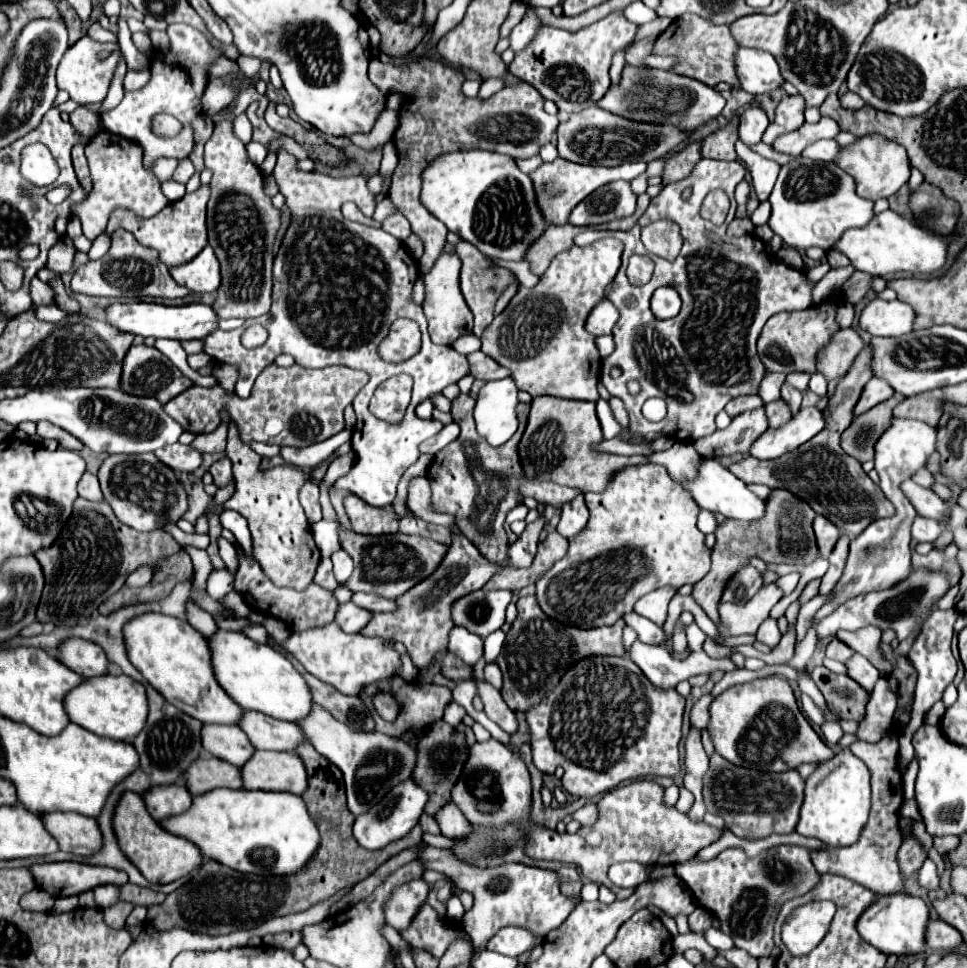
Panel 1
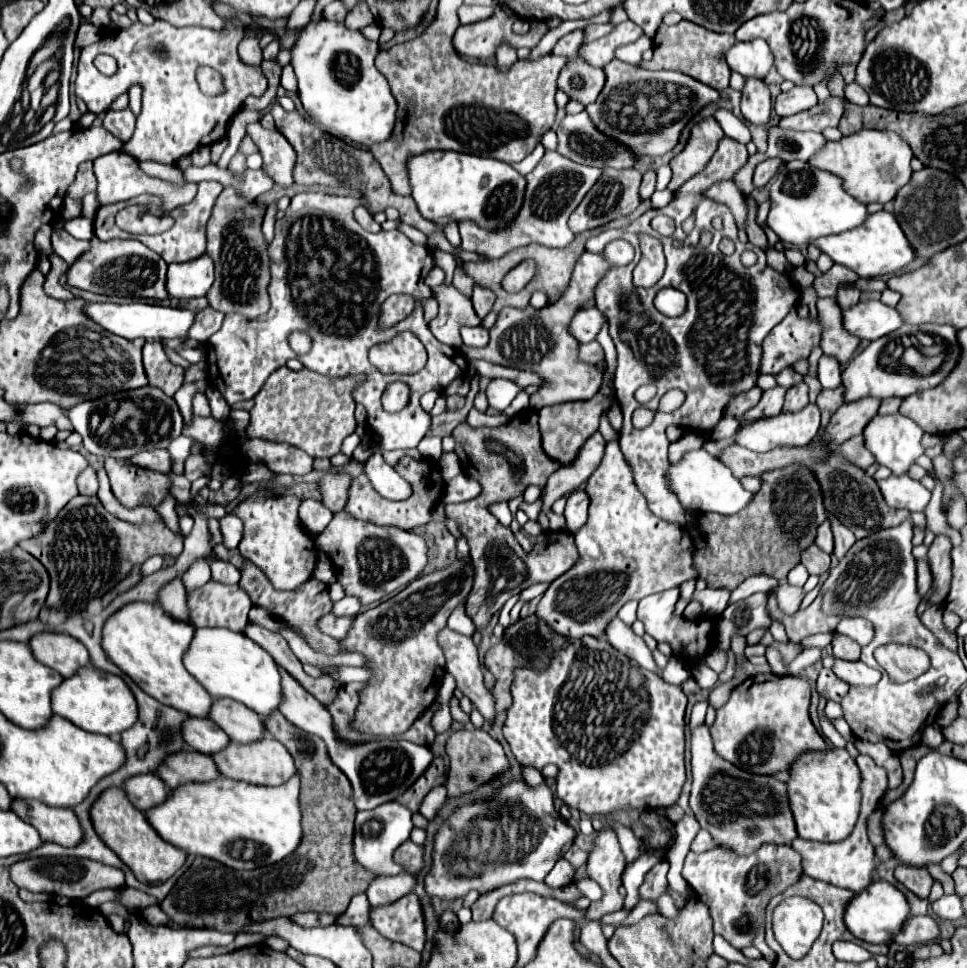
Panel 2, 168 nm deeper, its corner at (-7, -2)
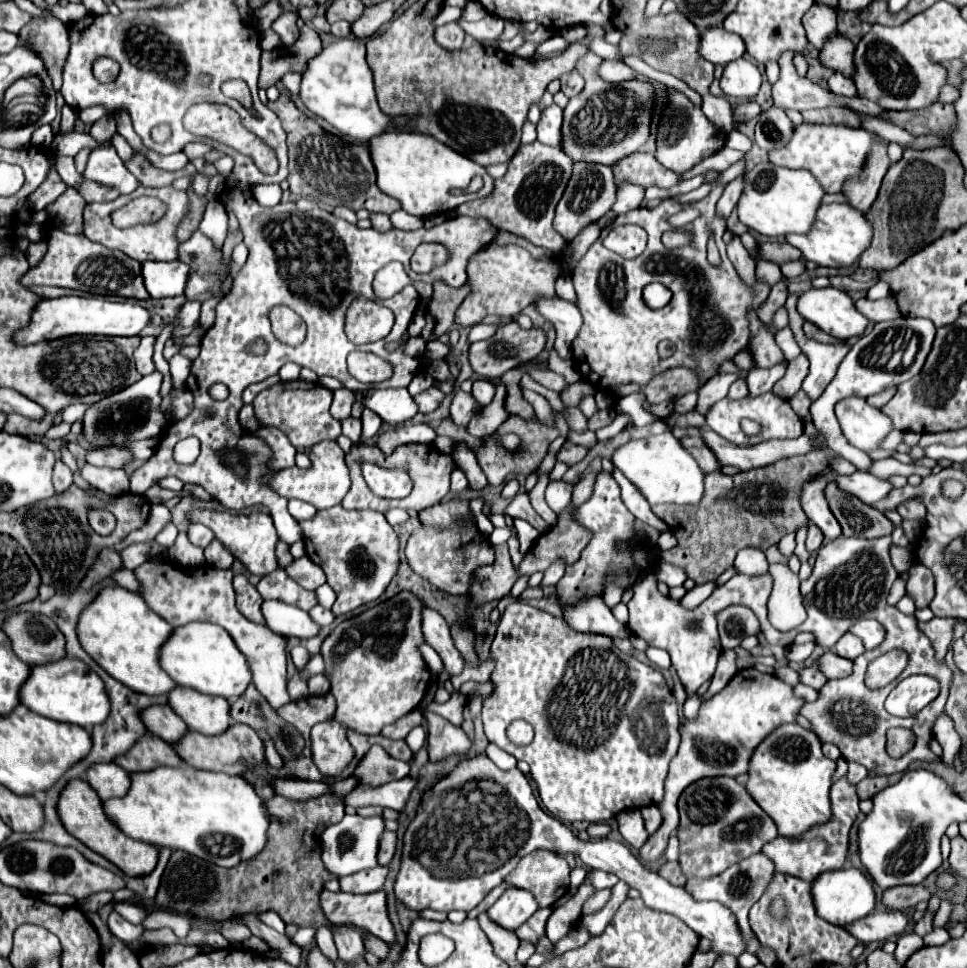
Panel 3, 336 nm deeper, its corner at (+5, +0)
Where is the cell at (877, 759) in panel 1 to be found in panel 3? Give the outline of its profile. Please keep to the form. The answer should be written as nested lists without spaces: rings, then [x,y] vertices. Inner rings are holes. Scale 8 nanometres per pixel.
[[[846,778],[834,782],[830,788],[830,802],[832,802],[832,818],[828,822],[808,828],[798,838],[778,836],[772,842],[764,844],[762,854],[774,862],[776,872],[790,874],[790,876],[802,878],[806,882],[812,882],[818,874],[828,872],[828,870],[840,870],[844,866],[846,856],[848,856],[848,832],[850,832],[850,826],[854,824],[856,816],[860,814],[856,786],[848,784]]]

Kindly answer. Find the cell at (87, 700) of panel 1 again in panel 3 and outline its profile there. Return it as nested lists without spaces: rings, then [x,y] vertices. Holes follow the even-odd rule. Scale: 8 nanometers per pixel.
[[[62,658],[46,666],[32,666],[30,676],[20,688],[20,704],[26,704],[40,716],[84,728],[102,724],[110,714],[110,700],[106,698],[104,682],[96,672],[86,668],[86,664],[76,658]]]

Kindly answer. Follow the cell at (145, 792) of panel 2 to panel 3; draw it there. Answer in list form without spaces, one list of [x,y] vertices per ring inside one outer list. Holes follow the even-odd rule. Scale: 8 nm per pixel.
[[[114,762],[92,764],[86,770],[86,782],[96,790],[102,800],[124,796],[130,788],[130,774],[116,766]]]

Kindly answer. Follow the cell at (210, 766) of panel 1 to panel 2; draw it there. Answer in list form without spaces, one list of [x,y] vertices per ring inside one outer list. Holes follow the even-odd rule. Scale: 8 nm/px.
[[[196,750],[178,752],[178,756],[172,756],[170,760],[166,760],[166,768],[162,768],[158,776],[172,790],[184,784],[192,784],[192,782],[212,782],[212,780],[222,778],[214,760]]]

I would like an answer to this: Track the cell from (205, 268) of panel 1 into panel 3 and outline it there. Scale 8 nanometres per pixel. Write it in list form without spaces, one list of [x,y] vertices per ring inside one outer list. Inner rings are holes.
[[[142,262],[142,278],[150,298],[160,300],[184,294],[188,266],[182,262]]]

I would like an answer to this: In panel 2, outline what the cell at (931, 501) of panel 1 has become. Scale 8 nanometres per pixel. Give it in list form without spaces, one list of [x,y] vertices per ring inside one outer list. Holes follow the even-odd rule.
[[[890,476],[880,480],[878,486],[886,498],[886,504],[892,508],[906,508],[910,512],[924,512],[930,502],[930,490],[926,490],[920,482],[910,476]]]

